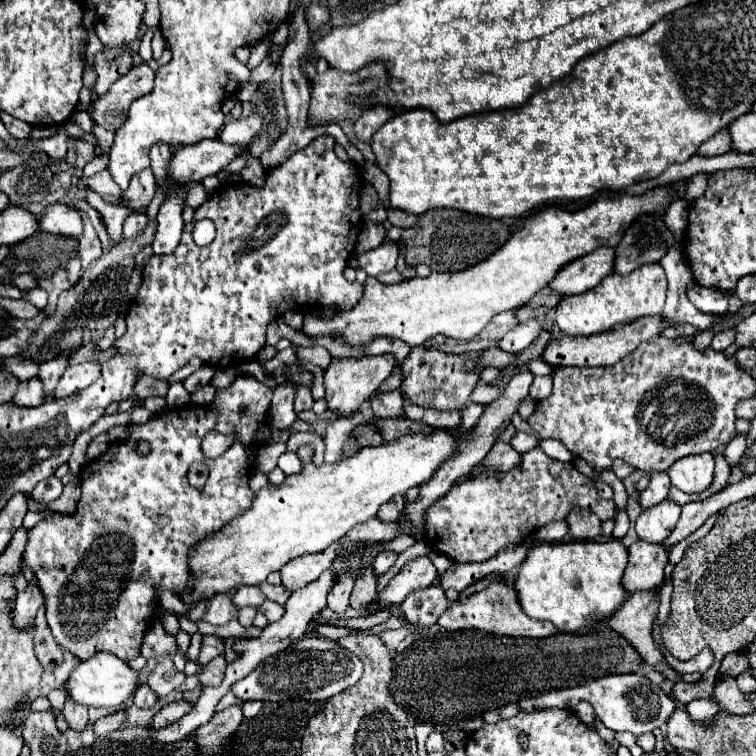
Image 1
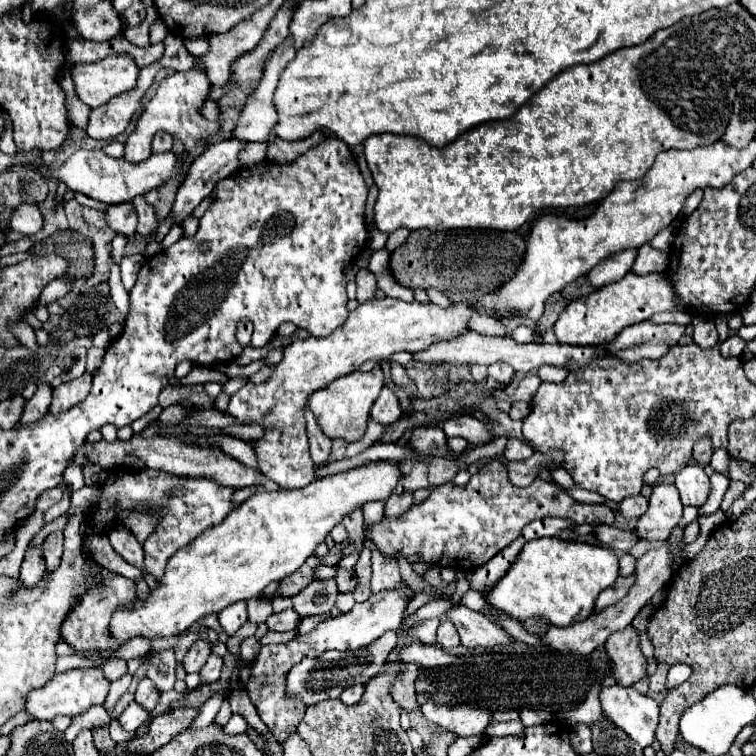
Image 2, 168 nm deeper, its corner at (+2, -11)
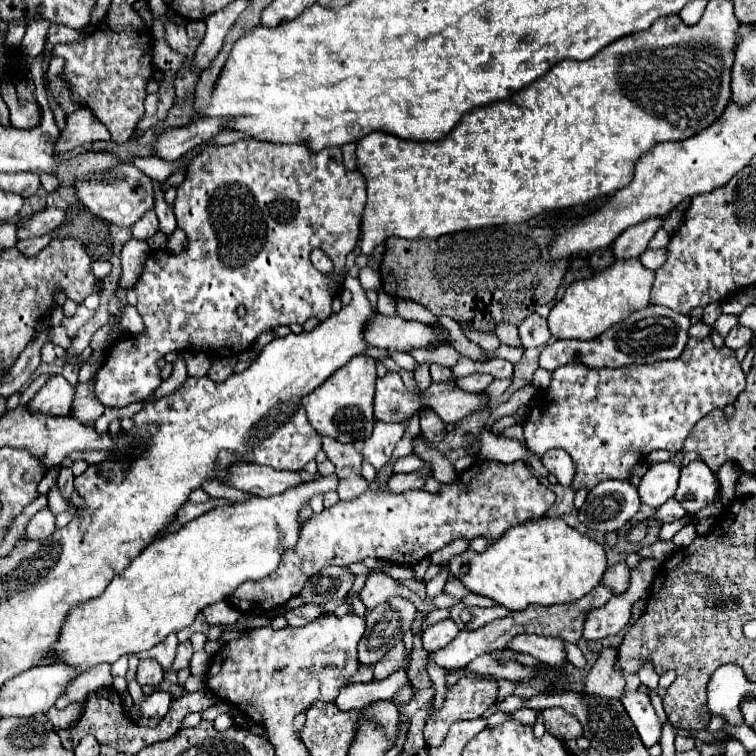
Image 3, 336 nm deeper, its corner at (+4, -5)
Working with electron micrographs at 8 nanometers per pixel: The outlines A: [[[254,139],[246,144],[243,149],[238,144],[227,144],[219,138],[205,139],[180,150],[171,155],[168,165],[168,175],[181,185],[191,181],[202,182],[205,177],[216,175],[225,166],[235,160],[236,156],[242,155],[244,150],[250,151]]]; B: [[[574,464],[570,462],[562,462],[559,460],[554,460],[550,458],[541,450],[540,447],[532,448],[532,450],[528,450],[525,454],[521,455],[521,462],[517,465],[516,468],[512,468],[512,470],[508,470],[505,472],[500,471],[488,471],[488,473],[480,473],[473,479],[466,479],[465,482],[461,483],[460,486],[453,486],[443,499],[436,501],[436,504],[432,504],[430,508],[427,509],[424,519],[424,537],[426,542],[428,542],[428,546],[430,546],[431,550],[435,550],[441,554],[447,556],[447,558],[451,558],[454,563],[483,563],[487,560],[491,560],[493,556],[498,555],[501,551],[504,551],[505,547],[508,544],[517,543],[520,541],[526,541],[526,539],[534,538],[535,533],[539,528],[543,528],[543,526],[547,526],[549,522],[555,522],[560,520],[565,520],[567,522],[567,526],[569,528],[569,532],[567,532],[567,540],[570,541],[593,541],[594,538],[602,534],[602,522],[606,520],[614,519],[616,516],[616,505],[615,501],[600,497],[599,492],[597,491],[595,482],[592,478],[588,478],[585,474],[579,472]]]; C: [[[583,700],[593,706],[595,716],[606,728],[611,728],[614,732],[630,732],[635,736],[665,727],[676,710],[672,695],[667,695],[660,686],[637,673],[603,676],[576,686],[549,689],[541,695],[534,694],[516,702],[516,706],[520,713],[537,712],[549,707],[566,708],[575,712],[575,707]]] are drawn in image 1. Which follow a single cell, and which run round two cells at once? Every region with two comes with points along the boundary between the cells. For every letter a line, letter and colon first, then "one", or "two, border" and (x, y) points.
A: one
B: two, border (564, 519), (575, 506), (578, 506), (590, 510), (601, 522)
C: one

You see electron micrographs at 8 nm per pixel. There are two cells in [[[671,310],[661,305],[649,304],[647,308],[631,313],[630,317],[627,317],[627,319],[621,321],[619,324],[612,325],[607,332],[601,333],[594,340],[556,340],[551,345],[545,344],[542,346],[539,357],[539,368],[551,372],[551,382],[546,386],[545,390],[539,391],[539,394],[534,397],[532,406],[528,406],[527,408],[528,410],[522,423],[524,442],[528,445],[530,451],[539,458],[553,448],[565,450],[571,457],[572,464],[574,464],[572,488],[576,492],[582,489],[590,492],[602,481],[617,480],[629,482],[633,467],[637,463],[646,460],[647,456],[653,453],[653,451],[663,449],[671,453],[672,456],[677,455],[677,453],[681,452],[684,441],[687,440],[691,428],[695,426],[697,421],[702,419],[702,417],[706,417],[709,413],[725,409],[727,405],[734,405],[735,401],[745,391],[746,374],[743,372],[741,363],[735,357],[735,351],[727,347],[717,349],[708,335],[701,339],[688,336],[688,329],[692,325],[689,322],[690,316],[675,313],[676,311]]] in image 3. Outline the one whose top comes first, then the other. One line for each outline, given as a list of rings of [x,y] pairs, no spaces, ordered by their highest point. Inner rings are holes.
[[[649,304],[647,308],[631,313],[630,317],[621,321],[619,324],[612,325],[607,331],[590,341],[576,340],[556,340],[555,343],[542,346],[539,357],[539,368],[553,372],[554,369],[561,368],[571,362],[582,363],[583,365],[593,366],[594,368],[616,368],[625,365],[650,364],[661,360],[671,360],[679,357],[684,351],[685,345],[690,338],[688,329],[692,325],[689,321],[690,316],[675,313],[667,307]]]
[[[708,335],[701,339],[690,337],[679,357],[650,364],[599,369],[571,362],[554,369],[550,384],[539,391],[532,406],[527,408],[522,423],[525,444],[539,458],[553,448],[565,450],[574,464],[572,488],[576,492],[582,489],[590,492],[602,481],[629,482],[637,463],[660,449],[672,456],[677,455],[697,421],[709,413],[725,409],[727,405],[734,405],[745,391],[746,374],[735,357],[735,351],[727,347],[717,349],[711,341]]]

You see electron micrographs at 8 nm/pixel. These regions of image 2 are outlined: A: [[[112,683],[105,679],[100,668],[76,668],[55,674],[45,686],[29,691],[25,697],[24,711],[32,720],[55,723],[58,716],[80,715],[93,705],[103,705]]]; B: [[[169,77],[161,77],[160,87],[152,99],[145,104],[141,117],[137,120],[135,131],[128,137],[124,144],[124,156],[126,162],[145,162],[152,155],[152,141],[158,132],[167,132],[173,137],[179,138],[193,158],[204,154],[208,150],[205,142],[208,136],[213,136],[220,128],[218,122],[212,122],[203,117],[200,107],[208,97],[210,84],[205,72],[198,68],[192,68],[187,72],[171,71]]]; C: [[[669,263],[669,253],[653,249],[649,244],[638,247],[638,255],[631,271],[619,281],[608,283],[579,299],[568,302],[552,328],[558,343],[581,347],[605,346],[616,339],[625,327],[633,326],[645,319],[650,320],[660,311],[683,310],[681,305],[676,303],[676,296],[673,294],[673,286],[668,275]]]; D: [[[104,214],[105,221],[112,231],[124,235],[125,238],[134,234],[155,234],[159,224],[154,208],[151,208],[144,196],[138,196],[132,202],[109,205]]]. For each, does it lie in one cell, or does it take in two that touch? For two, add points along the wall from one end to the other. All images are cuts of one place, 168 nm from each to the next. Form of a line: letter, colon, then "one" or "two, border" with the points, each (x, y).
A: one
B: one
C: two, border (630, 271), (640, 275), (654, 271), (667, 272)
D: two, border (132, 201), (137, 215), (136, 233)

